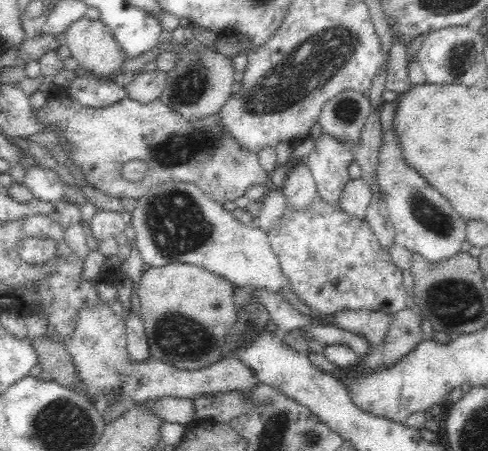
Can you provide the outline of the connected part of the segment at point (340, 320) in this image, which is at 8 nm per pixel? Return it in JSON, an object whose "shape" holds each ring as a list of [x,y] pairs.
{"shape":[[[342,310],[333,316],[334,325],[359,335],[368,345],[380,345],[386,338],[389,316],[381,311]]]}

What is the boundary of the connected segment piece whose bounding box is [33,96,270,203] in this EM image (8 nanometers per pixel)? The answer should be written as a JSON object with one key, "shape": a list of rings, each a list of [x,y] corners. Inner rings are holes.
{"shape":[[[126,96],[124,100],[116,104],[104,106],[104,108],[88,108],[76,104],[68,98],[48,97],[47,106],[36,110],[38,120],[44,125],[55,125],[70,142],[70,152],[66,152],[73,163],[78,166],[86,179],[86,185],[97,188],[112,198],[121,198],[123,195],[139,199],[152,187],[164,181],[174,179],[178,181],[192,181],[196,183],[204,193],[212,196],[219,203],[236,200],[246,194],[248,186],[252,184],[269,184],[270,174],[264,171],[258,155],[250,151],[248,147],[242,147],[220,123],[217,114],[190,121],[171,110],[162,100],[154,100],[150,104],[143,104]],[[129,160],[143,160],[146,163],[146,176],[137,181],[126,180],[121,173],[122,166]]]}

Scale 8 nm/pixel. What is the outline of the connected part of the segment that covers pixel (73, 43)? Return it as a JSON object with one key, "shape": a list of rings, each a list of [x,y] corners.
{"shape":[[[84,15],[80,20],[70,24],[63,34],[71,56],[78,61],[80,66],[96,77],[112,76],[115,83],[122,84],[122,64],[126,62],[126,53],[116,41],[112,30],[100,18],[91,19]]]}

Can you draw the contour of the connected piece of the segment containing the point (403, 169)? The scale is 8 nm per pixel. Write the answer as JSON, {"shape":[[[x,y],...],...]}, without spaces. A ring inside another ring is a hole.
{"shape":[[[391,127],[381,136],[378,164],[373,176],[379,192],[384,194],[390,220],[395,228],[395,242],[412,253],[422,255],[427,261],[445,261],[457,255],[466,242],[466,227],[463,218],[454,210],[438,190],[430,188],[424,176],[418,176],[416,168],[410,168],[402,156],[400,139]]]}

